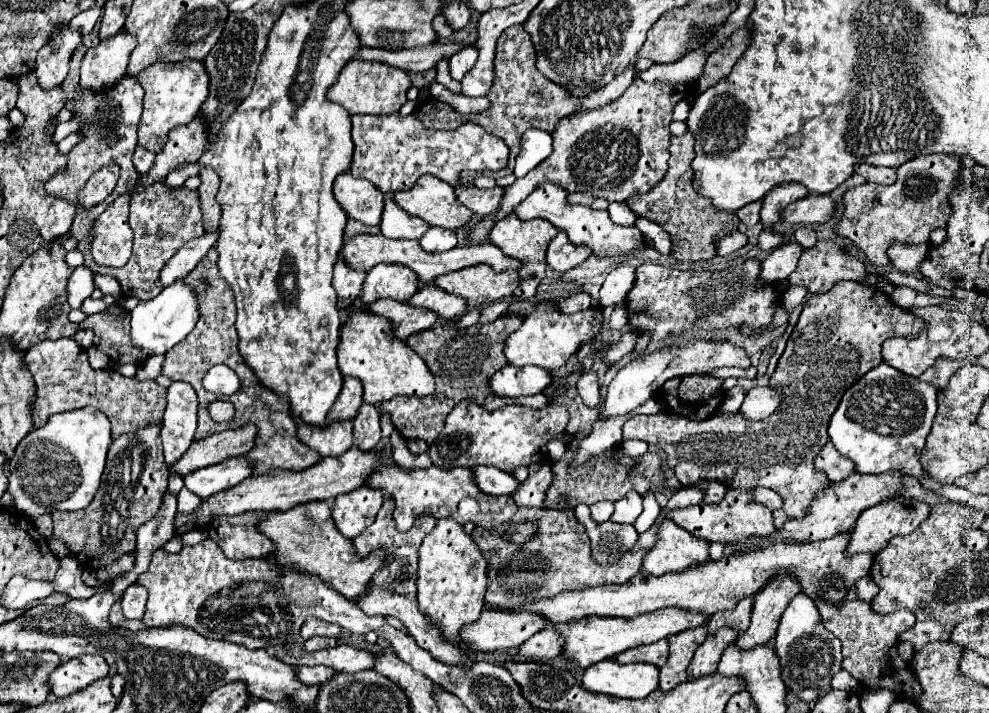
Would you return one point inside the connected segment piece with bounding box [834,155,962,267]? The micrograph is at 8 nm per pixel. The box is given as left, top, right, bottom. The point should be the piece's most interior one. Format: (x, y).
(875, 216)

